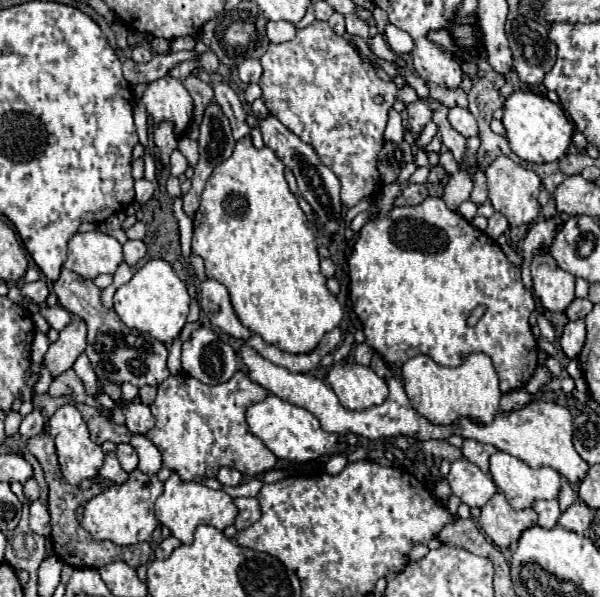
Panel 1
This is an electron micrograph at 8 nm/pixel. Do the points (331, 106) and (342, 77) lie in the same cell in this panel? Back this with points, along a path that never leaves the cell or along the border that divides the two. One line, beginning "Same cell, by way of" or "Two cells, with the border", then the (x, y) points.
Same cell, by way of (341, 92)

